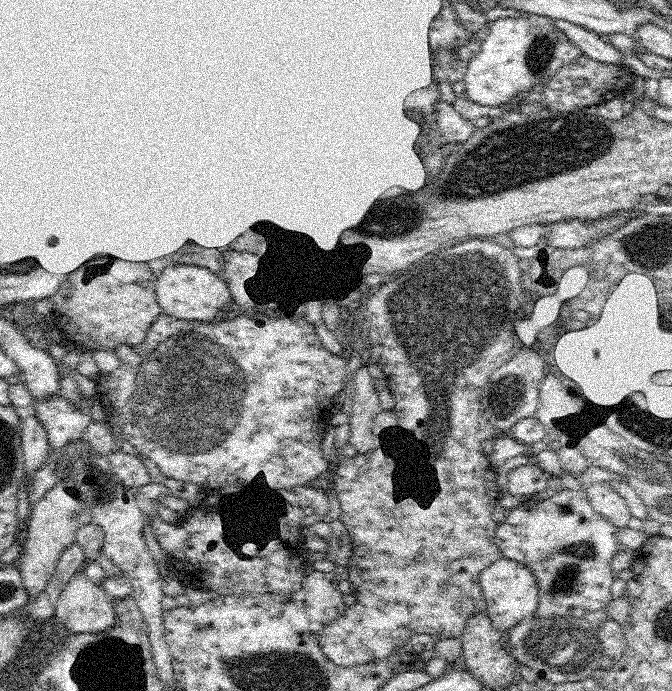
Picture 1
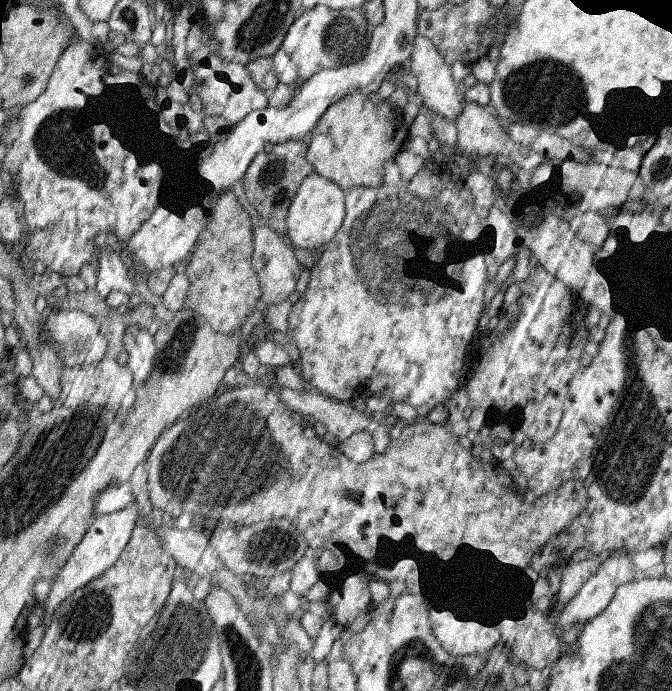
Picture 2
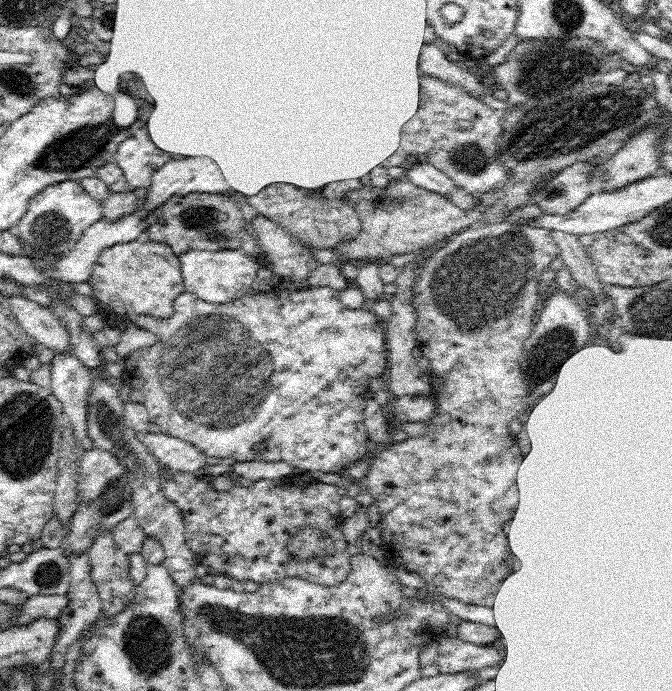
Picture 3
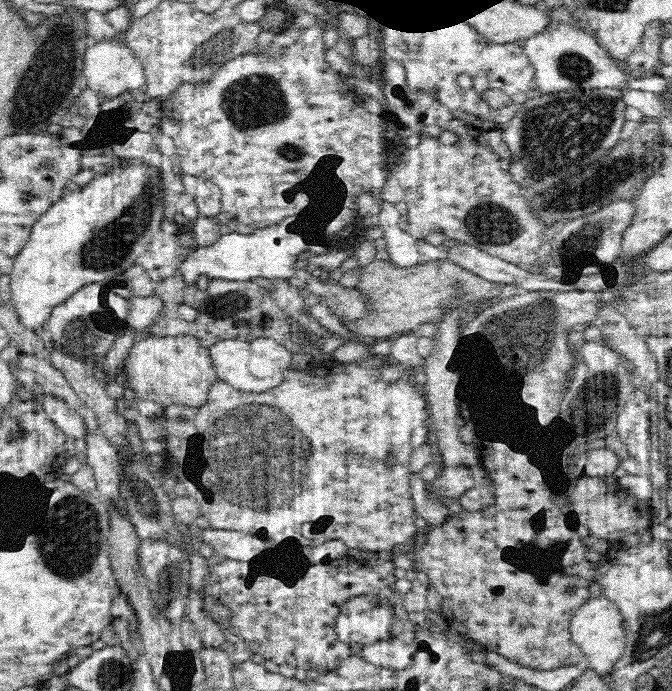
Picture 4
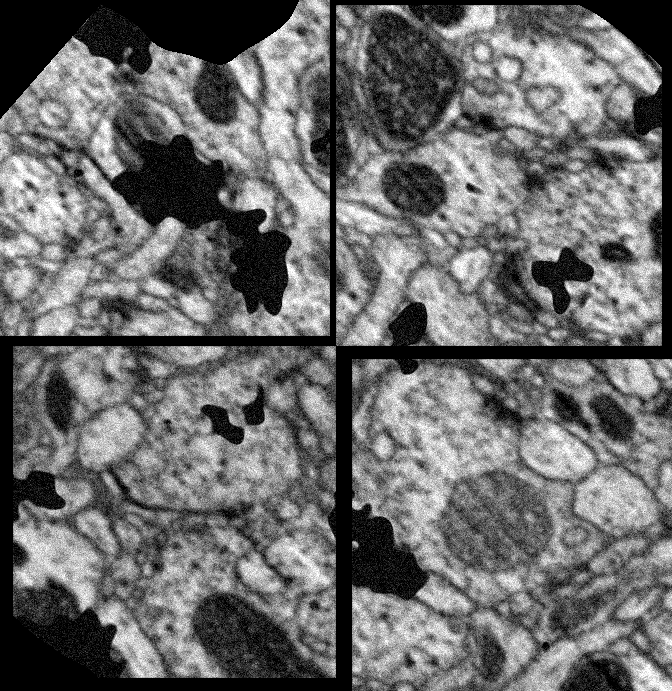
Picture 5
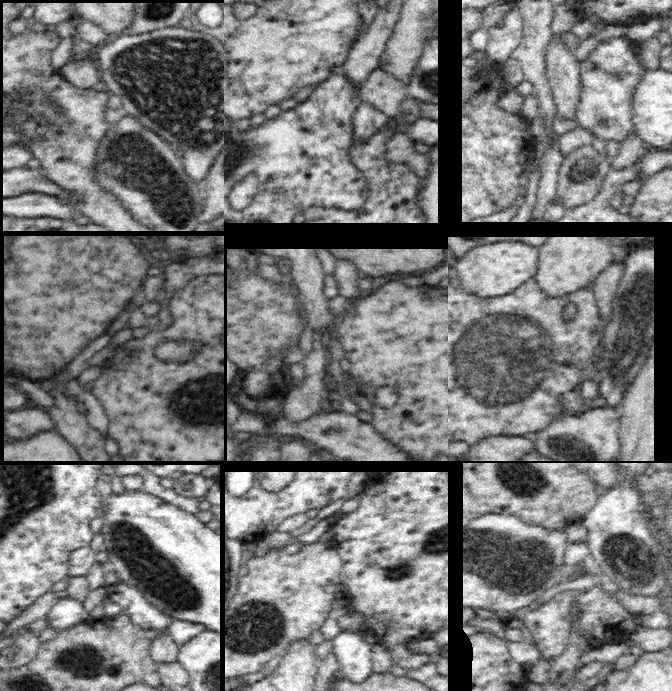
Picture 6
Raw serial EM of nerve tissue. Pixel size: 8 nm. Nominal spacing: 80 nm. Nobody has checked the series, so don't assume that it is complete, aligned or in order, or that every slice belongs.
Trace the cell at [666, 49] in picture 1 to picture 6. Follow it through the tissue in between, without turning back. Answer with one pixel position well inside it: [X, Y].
[55, 7]

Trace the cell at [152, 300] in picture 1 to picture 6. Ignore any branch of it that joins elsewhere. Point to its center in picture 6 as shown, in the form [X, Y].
[568, 262]

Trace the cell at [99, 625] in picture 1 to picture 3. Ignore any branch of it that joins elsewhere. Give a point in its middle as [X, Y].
[110, 567]

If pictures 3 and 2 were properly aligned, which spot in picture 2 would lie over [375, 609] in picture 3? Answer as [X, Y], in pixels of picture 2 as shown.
[562, 485]

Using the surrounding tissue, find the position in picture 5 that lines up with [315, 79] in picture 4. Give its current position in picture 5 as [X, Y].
[639, 174]

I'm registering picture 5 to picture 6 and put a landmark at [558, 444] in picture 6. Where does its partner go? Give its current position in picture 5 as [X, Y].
[482, 622]

